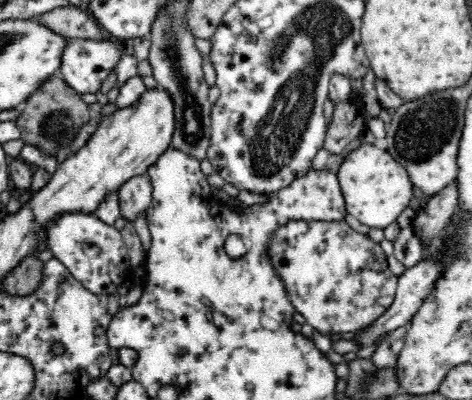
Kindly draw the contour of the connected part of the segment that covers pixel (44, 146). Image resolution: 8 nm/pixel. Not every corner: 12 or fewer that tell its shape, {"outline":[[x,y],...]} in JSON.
{"outline":[[53,76],[22,105],[24,145],[57,158],[90,121],[89,105]]}

